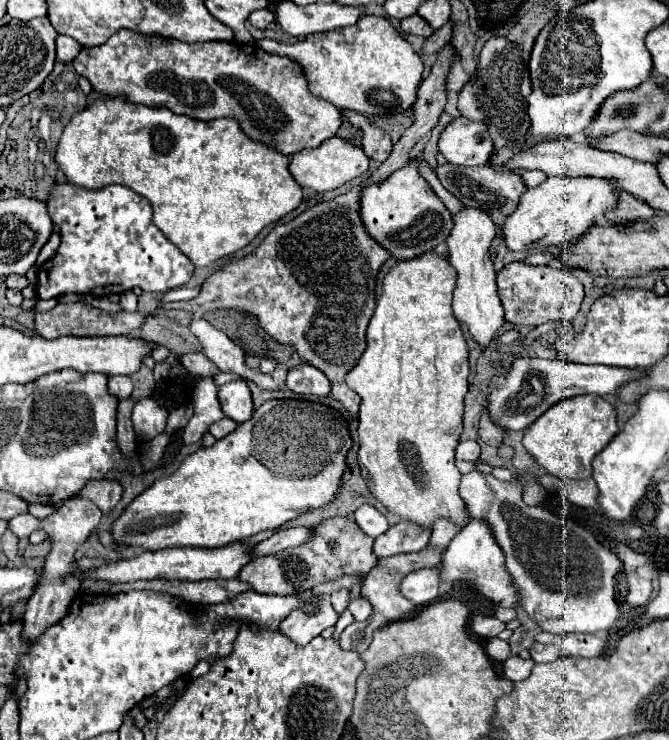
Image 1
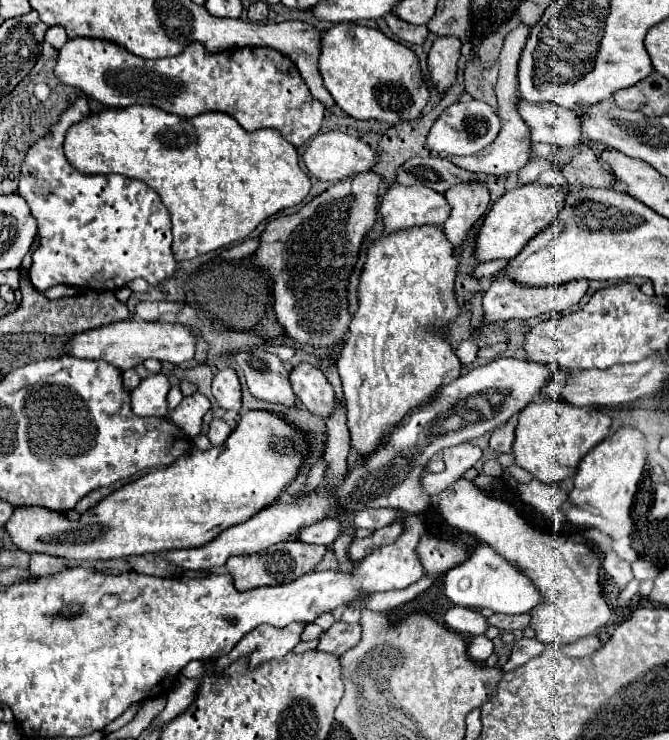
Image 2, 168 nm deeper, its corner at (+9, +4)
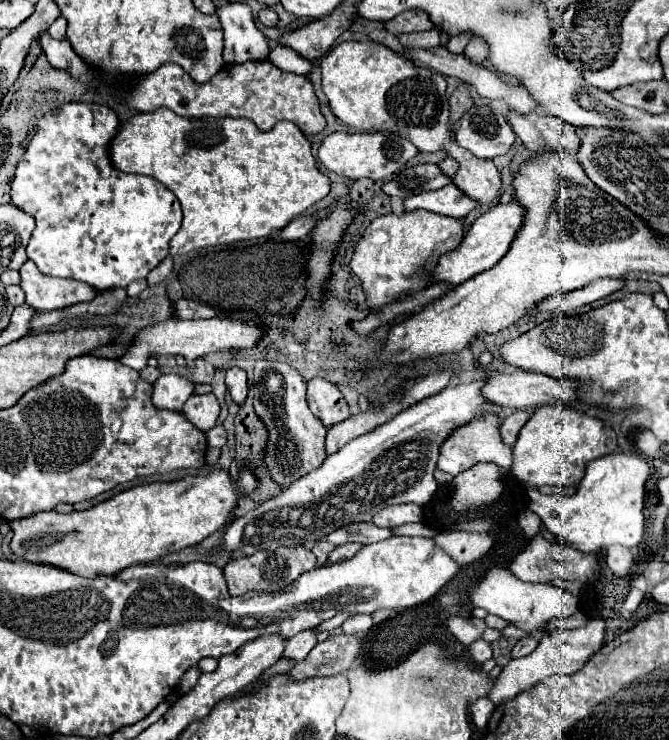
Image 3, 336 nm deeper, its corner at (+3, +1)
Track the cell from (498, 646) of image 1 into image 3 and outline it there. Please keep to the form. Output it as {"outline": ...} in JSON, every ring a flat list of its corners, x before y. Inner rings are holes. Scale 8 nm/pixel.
{"outline":[[479,638,479,640,475,640,475,642,469,644,469,654,471,654,473,662,483,664,485,660,491,658,491,646,489,646,489,642,485,642,485,640]]}

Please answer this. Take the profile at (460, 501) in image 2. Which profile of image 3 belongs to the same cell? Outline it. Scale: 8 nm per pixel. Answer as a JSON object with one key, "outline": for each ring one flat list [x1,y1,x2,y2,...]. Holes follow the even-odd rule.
{"outline":[[589,620,587,626,577,630,557,630,555,634,543,634,537,648,523,658,511,660,507,666,503,666,501,674,495,678,493,688,489,690,489,700,495,706,501,706,509,700,513,700,517,694,529,690,537,682,549,678,551,674,573,674,589,662,593,654,597,654,603,648,605,640,605,622,603,620]]}

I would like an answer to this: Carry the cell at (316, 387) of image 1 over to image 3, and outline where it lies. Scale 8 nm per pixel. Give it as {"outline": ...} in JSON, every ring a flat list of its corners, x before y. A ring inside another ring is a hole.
{"outline":[[313,378,307,382,307,402,311,412,329,428,351,416,349,406,337,386,325,378]]}

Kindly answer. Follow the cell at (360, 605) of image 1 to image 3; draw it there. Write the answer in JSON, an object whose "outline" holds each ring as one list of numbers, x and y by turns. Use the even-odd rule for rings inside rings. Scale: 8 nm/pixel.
{"outline":[[357,614,357,616,347,618,347,620,341,624,341,630,343,630,345,634,363,634,363,632,367,632,371,626,373,626,371,616,361,616,361,614]]}

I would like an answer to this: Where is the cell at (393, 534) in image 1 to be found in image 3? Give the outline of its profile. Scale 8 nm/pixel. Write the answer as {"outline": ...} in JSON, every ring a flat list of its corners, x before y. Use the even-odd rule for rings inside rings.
{"outline":[[345,544,345,546,337,546,329,558,327,558,327,564,333,564,333,562,339,562,339,560,347,560,347,558,353,558,357,554,357,550,361,550,361,546,357,544]]}

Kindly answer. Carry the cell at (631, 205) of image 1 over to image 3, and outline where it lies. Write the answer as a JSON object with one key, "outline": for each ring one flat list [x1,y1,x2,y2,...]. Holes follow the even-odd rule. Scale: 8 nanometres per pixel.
{"outline":[[509,110,505,116,517,138,531,152,537,154,543,148,559,148,559,144,565,144,565,150,569,154,577,154,579,132,575,130,575,126,569,126,565,120,551,114,541,114,541,112,519,114,515,110]]}

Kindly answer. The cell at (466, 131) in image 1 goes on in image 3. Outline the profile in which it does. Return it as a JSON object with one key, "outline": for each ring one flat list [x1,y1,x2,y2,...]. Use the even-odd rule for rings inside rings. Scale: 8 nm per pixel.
{"outline":[[473,106,455,124,455,140,477,158,495,158,509,152,515,142,507,118,487,106]]}

